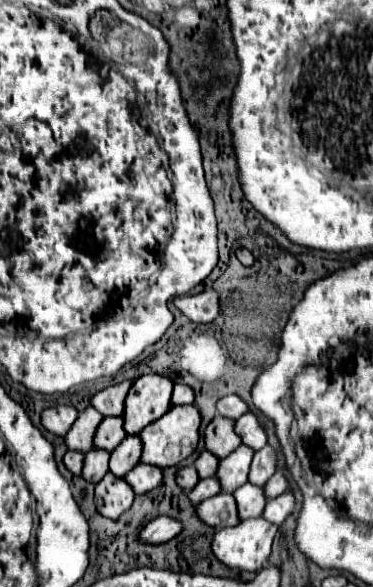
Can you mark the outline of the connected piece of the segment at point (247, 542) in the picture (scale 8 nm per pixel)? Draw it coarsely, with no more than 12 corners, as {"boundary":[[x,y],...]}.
{"boundary":[[262,517],[216,531],[226,567],[260,571],[278,527]]}

